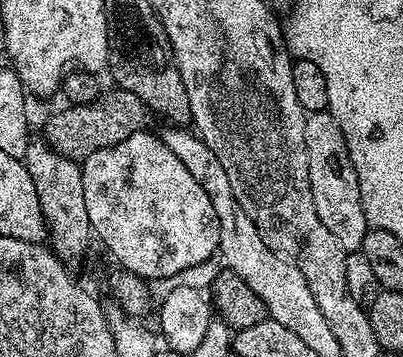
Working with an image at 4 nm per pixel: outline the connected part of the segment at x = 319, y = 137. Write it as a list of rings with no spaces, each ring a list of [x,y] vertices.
[[[313,111],[307,115],[305,157],[309,161],[309,189],[313,189],[313,209],[317,209],[321,225],[325,225],[325,229],[337,237],[337,245],[341,245],[343,252],[360,250],[365,233],[369,230],[365,209],[361,205],[361,185],[345,145],[345,133],[330,111]]]

